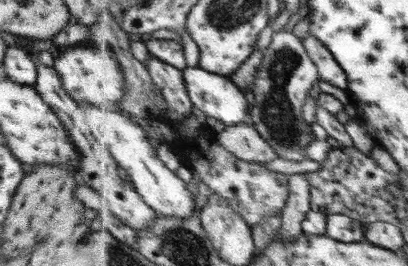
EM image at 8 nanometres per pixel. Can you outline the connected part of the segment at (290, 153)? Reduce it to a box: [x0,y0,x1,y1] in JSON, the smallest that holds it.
[253,27,321,162]

